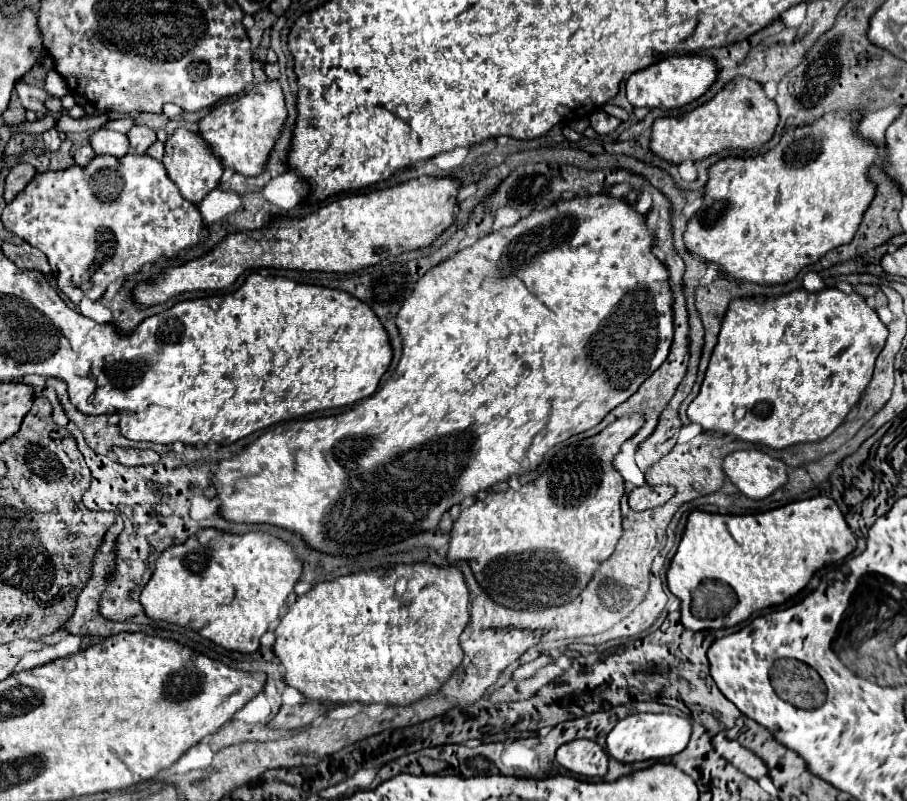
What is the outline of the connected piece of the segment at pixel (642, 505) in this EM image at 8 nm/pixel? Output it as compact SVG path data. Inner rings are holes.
M644 485L630 493L628 503L634 511L646 511L646 509L660 507L662 503L668 503L674 497L674 493L676 489L672 485L656 485L656 487Z

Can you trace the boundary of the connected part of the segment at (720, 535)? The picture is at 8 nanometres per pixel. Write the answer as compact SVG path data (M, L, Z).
M816 495L812 499L796 501L780 509L756 515L720 515L692 511L666 579L668 589L682 601L680 611L684 627L692 631L734 627L760 609L784 603L788 597L802 591L818 569L842 561L854 549L854 531L846 523L838 503L826 495Z

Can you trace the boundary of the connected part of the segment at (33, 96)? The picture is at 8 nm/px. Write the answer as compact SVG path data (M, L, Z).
M20 81L16 91L18 91L18 97L20 97L24 109L32 109L36 113L48 113L46 107L44 107L44 101L48 99L48 93L44 89L38 89L34 85L28 85L28 83Z

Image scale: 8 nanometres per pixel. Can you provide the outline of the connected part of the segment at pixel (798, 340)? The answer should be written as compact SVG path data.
M826 287L818 293L810 293L806 289L796 289L788 295L780 295L774 299L764 299L764 301L756 301L756 299L734 299L724 315L722 321L722 329L718 335L718 345L714 347L714 353L710 357L710 365L706 371L706 377L702 381L700 393L698 397L688 405L688 417L692 423L700 423L704 431L724 431L726 435L734 435L736 439L742 441L752 441L752 443L762 443L768 445L772 449L784 449L788 445L794 443L810 443L810 441L820 441L824 437L828 437L848 415L848 411L852 409L854 403L858 403L860 395L864 393L864 389L868 387L872 373L874 373L874 363L878 359L878 351L882 351L884 343L888 339L888 327L880 321L880 317L876 315L874 309L870 309L864 301L862 295L858 293L842 293L838 289Z

